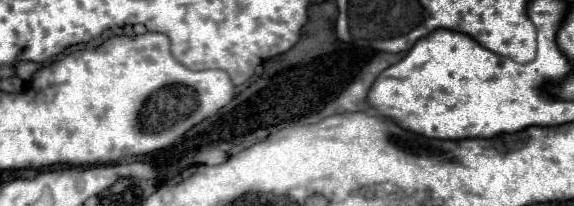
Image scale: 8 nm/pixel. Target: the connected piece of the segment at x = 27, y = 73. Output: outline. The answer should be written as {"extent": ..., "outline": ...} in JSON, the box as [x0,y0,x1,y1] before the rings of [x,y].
{"extent":[18,62,40,82],"outline":[[[24,62],[24,64],[18,64],[18,78],[22,78],[24,82],[30,80],[38,70],[40,70],[40,64],[32,64],[32,62]]]}

